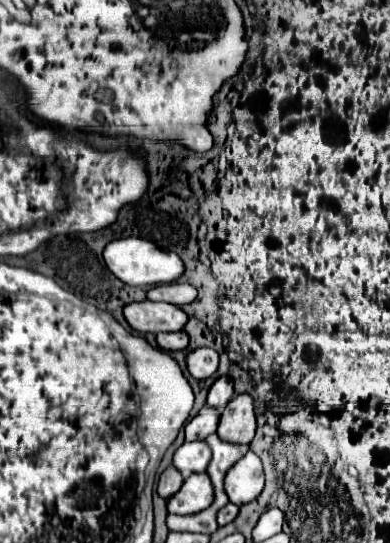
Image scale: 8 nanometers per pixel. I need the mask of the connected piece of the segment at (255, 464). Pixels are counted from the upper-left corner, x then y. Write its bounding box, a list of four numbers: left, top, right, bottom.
[225,451,263,505]

